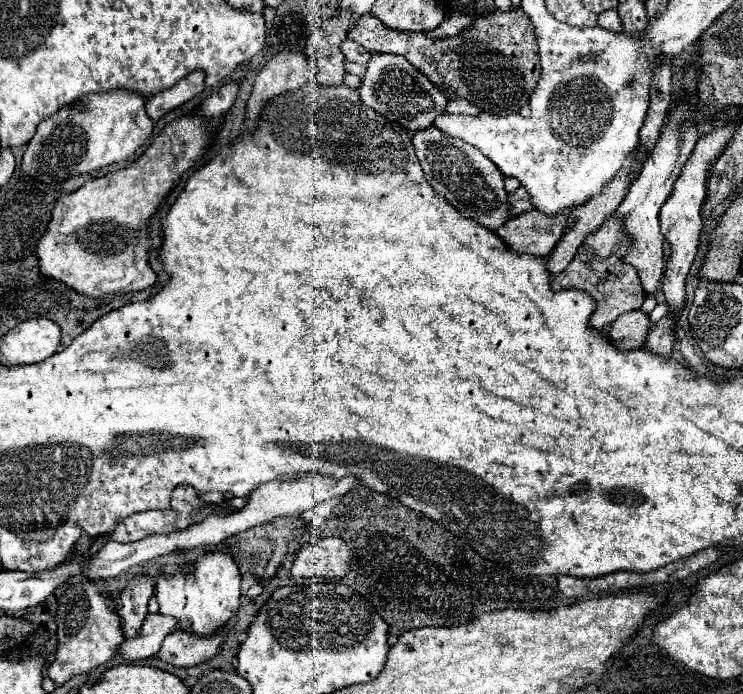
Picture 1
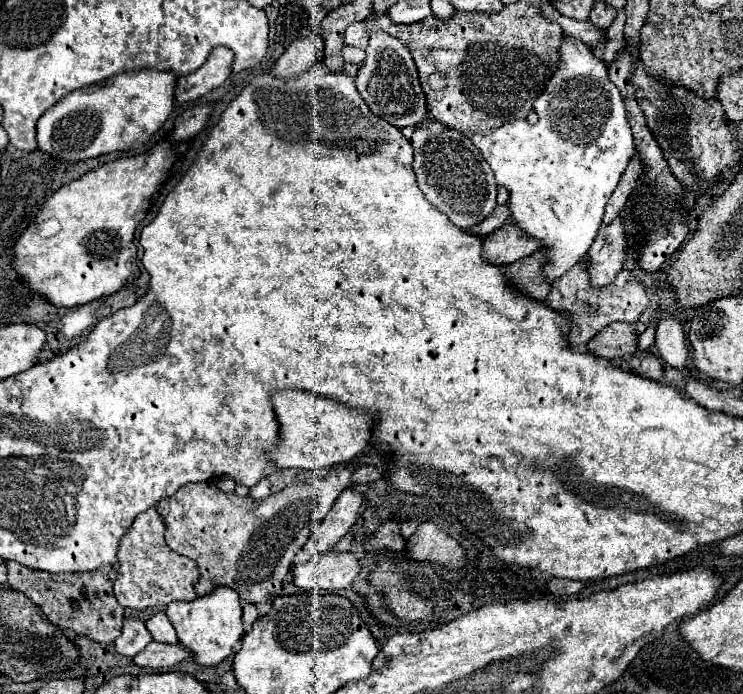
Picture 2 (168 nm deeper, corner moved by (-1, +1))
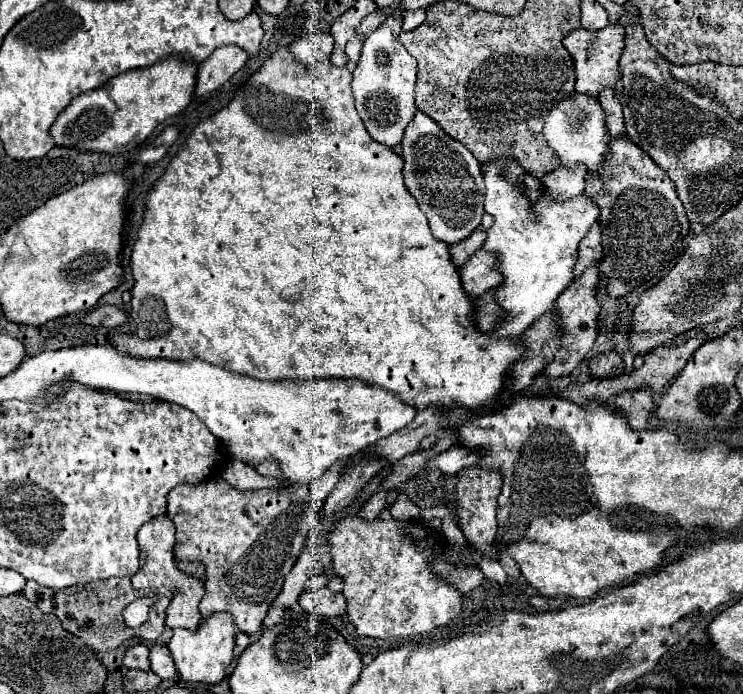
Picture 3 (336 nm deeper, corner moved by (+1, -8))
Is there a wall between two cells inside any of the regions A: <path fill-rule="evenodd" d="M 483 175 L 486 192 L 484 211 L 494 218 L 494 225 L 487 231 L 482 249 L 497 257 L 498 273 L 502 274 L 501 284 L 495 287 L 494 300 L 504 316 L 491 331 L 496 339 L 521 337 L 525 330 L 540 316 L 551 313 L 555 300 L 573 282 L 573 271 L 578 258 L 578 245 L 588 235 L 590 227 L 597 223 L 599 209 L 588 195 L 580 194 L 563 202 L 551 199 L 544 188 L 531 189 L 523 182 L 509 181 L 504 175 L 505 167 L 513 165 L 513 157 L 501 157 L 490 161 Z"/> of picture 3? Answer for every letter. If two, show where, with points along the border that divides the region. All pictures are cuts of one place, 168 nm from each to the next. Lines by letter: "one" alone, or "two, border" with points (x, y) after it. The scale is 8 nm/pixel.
A: one

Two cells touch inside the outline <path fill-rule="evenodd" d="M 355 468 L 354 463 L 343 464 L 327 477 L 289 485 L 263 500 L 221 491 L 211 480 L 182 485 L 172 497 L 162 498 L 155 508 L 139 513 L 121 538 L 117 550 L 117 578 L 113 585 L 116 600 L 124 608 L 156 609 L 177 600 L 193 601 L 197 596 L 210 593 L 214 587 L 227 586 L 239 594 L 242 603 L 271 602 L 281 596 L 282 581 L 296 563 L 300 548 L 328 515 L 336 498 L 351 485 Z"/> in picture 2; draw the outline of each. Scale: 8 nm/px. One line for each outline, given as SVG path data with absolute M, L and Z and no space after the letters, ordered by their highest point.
M354 463L343 464L338 471L322 479L308 483L289 485L263 500L240 497L235 492L221 491L215 481L186 483L178 488L172 497L162 498L155 510L162 517L164 538L168 547L197 565L199 578L195 583L196 596L210 593L214 587L231 587L240 596L241 602L267 603L281 596L284 578L296 563L300 548L305 545L317 525L328 515L336 498L351 485L351 476L356 468Z
M155 508L139 513L124 533L117 550L116 582L113 591L121 607L145 610L167 606L171 602L196 599L195 583L199 578L192 560L173 552L164 538L165 526Z

